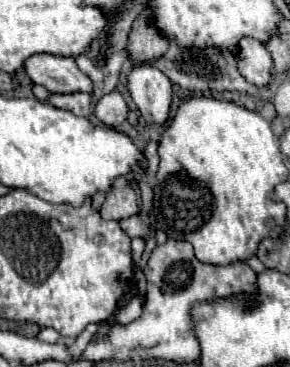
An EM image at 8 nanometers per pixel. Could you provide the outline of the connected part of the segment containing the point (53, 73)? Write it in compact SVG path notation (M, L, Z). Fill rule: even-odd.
M33 54L25 60L25 72L35 84L55 94L91 92L91 80L77 68L73 58L53 54Z

